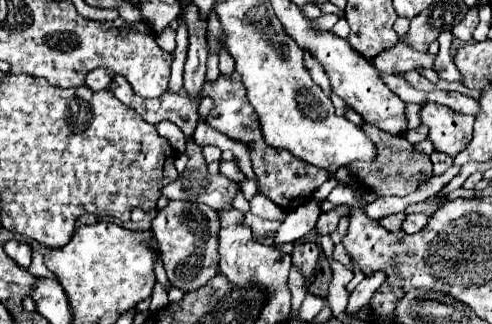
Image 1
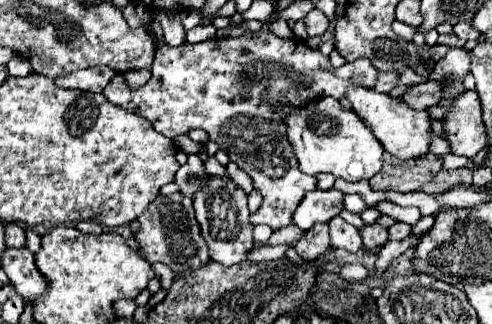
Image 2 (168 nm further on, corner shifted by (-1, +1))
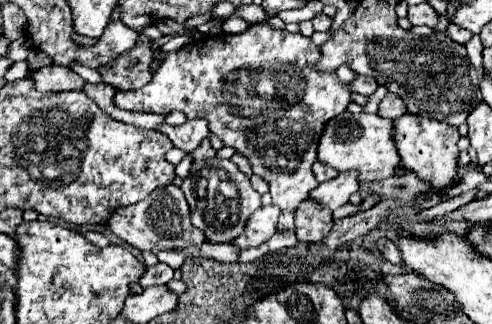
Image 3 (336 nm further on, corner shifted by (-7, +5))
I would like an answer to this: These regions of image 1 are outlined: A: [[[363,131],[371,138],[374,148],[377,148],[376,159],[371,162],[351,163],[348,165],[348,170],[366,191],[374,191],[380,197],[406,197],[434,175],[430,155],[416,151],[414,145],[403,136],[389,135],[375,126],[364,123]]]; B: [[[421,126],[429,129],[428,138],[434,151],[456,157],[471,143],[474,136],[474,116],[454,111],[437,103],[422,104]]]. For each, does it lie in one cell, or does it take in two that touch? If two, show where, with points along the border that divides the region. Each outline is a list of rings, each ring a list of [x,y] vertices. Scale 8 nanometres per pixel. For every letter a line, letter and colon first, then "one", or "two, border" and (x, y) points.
A: one
B: one

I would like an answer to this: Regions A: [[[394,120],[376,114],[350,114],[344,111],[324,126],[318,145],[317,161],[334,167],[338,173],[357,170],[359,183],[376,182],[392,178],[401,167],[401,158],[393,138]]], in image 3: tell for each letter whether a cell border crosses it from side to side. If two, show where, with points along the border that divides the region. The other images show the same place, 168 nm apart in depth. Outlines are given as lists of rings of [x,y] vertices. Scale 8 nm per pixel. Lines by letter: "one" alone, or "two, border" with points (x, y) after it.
A: one

